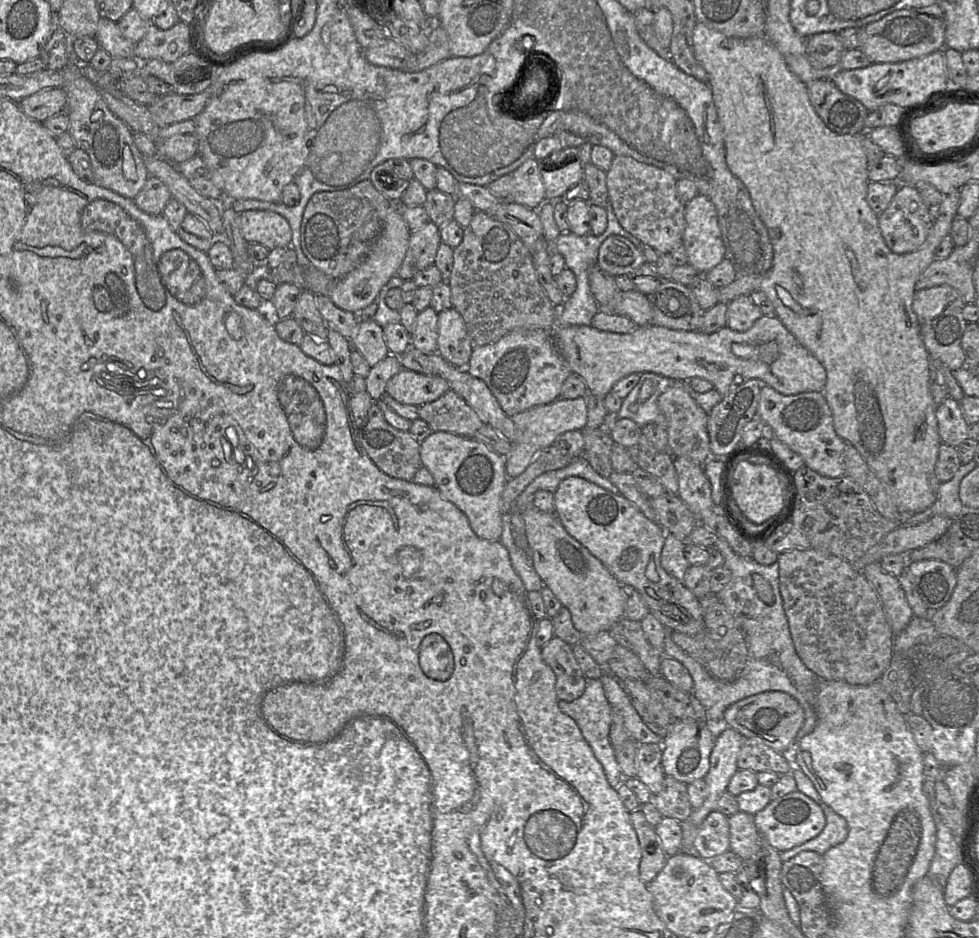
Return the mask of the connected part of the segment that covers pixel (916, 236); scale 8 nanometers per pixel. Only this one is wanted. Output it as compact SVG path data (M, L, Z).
M900 184L889 206L878 215L878 226L887 247L896 254L916 251L925 242L933 220L920 193L913 185Z

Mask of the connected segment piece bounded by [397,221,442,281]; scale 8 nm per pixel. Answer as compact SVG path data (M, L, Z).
M432 221L421 229L413 231L397 275L405 281L412 280L417 273L434 265L441 242L440 227Z

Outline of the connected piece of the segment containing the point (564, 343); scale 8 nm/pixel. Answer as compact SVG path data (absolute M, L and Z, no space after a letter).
M775 314L762 315L750 329L743 332L724 326L716 332L706 334L701 331L672 330L652 324L637 326L626 334L601 331L591 325L555 325L550 329L554 344L571 371L585 381L588 393L603 399L616 382L632 373L651 372L687 381L693 377L703 378L714 385L722 398L728 394L731 383L737 379L759 379L783 395L823 392L827 379L823 365L797 341Z

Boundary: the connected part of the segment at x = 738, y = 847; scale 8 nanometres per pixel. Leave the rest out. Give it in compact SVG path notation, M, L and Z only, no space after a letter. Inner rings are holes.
M738 811L728 817L730 851L742 861L749 860L761 848L762 835L758 831L754 815Z

